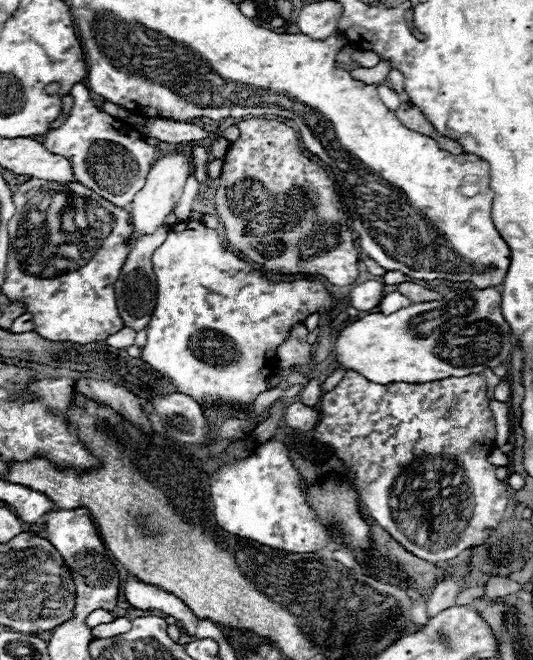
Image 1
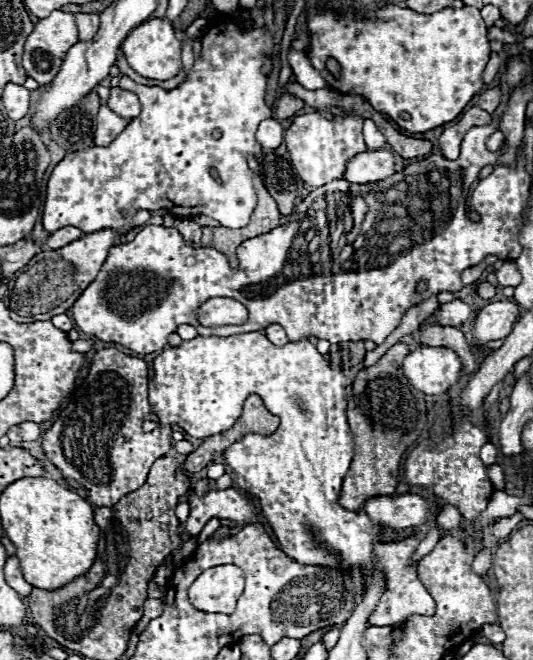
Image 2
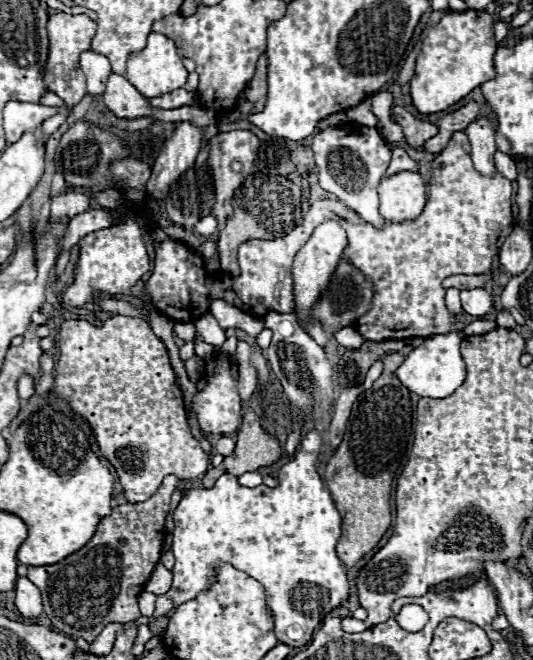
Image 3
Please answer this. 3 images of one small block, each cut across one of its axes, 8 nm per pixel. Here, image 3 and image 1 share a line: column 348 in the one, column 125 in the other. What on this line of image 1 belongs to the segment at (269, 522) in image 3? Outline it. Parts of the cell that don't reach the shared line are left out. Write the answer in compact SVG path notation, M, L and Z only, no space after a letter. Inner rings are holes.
M130 578L124 586L126 592L126 600L140 610L162 610L168 616L176 618L178 622L182 622L182 626L188 630L188 634L194 634L196 630L196 616L190 608L184 608L182 600L164 592L162 588L156 586L148 586L148 584L140 584L136 578Z

